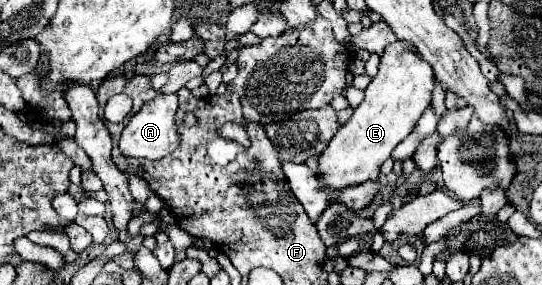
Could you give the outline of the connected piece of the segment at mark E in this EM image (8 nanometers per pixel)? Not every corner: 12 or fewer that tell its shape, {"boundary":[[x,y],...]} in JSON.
{"boundary":[[396,40],[320,156],[322,188],[376,180],[432,102],[434,74]]}

